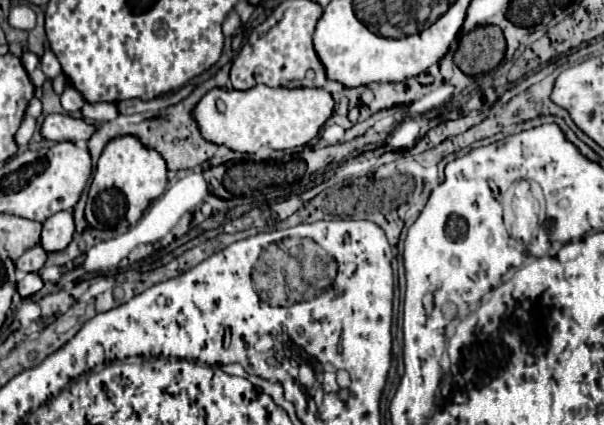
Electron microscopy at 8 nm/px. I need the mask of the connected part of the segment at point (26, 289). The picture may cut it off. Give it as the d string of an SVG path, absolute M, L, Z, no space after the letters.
M27 274L19 284L17 284L17 292L21 294L21 298L29 298L35 292L39 292L43 288L43 280L39 278L39 274Z

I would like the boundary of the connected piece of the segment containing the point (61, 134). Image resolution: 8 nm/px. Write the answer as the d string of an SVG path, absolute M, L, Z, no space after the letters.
M51 114L45 118L41 134L53 142L87 142L95 134L95 124L69 114Z

